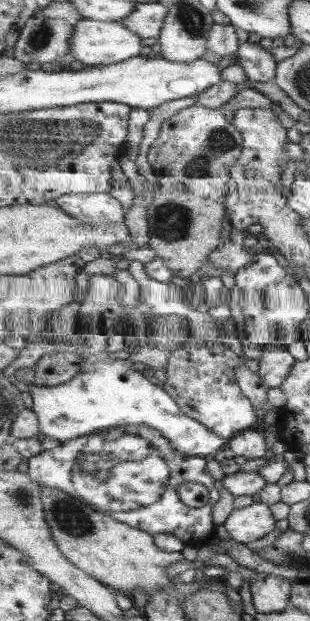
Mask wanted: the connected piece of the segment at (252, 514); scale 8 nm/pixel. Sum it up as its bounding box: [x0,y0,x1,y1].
[223,503,275,543]

